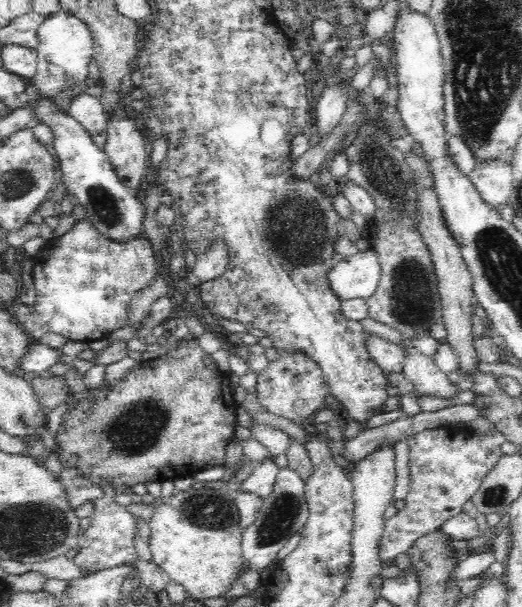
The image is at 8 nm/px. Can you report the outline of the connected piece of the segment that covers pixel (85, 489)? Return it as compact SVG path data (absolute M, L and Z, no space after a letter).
M72 468L61 470L60 481L65 492L67 505L71 510L75 511L82 504L86 504L90 500L98 500L98 498L104 496L104 490L84 480L84 477Z

